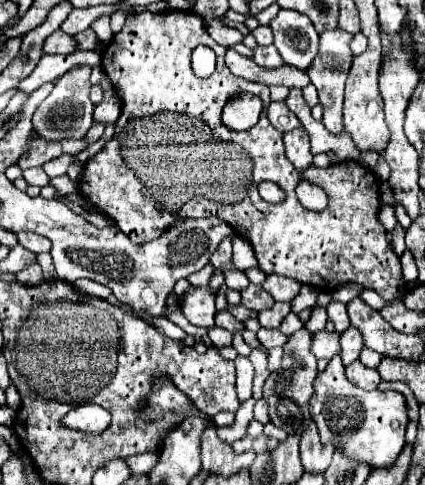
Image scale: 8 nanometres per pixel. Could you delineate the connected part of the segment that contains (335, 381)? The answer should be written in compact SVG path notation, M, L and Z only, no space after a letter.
M334 357L328 367L316 375L314 395L310 399L310 415L318 425L324 445L334 445L336 451L342 449L346 457L354 457L354 461L366 461L366 465L372 469L388 469L388 465L394 465L406 445L406 397L398 391L364 391L354 387L344 377L344 365L340 357Z

